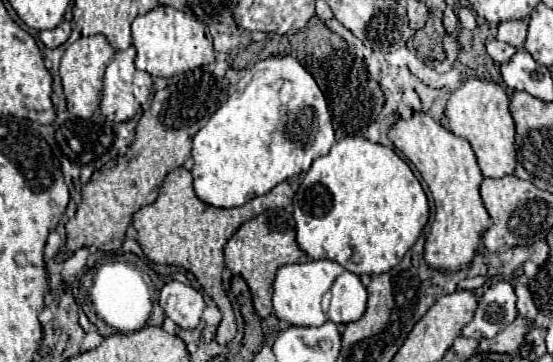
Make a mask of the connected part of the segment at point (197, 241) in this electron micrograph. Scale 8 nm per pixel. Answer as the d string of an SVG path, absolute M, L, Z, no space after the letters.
M178 167L170 171L164 179L164 185L160 189L158 199L152 205L142 207L134 213L132 225L138 231L138 243L144 249L146 257L154 263L164 265L178 265L188 269L196 275L196 279L202 283L204 291L216 301L216 305L222 311L222 321L216 333L216 341L220 345L226 345L236 335L236 317L230 299L226 297L226 291L222 289L222 271L224 271L224 247L228 239L234 235L234 231L248 219L260 215L266 209L272 207L288 207L292 203L294 191L284 181L276 185L270 193L262 197L254 197L242 207L234 209L220 209L212 207L204 201L200 201L192 189L192 173L184 167Z

